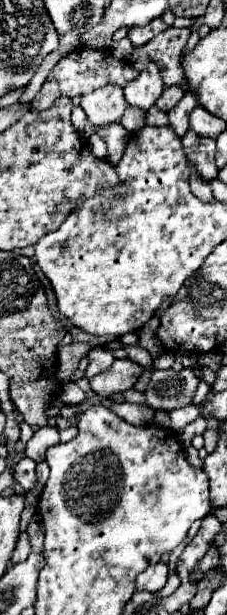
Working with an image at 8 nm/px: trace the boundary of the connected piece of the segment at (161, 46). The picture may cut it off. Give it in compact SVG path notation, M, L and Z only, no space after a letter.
M167 27L159 35L155 35L151 41L147 41L141 47L135 47L133 51L133 67L145 69L149 61L155 61L161 69L161 77L165 85L179 85L183 81L183 69L181 69L181 51L191 35L189 27Z

